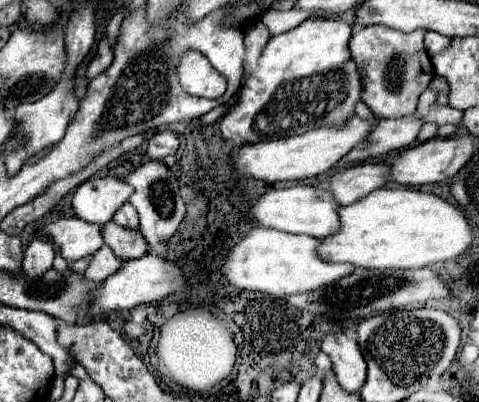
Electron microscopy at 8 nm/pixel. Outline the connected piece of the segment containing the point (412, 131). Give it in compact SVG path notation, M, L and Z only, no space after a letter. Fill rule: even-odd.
M416 112L402 118L378 120L372 132L368 134L368 138L362 140L354 150L350 150L350 154L346 154L346 162L356 164L370 158L382 158L388 156L390 152L408 148L416 142L422 126L424 122L418 118Z

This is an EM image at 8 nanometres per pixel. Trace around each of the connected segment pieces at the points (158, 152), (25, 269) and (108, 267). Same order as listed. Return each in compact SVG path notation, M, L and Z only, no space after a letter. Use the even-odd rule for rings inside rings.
M162 130L158 134L154 134L150 140L148 140L148 158L150 160L164 160L166 156L170 154L176 154L180 142L178 142L178 136L170 130Z
M34 238L24 252L24 262L22 262L22 274L28 280L38 280L44 272L48 272L52 268L52 260L54 260L54 250L50 246L50 242L46 238L38 240Z
M102 246L90 260L84 278L92 280L92 282L102 282L106 280L110 274L114 274L114 270L118 270L118 266L122 266L122 260L118 260L114 256L114 252L108 246Z

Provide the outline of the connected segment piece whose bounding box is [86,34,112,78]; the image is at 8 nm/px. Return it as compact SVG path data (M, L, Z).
M108 34L102 36L102 40L98 42L98 48L96 48L96 56L94 60L90 62L88 66L88 74L86 78L94 78L98 76L100 72L104 72L112 62L112 48L110 48L110 40L108 40Z

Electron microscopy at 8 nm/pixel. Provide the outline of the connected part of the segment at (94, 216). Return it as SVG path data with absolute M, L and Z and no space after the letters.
M92 178L80 184L72 196L72 208L78 218L94 224L106 224L116 210L134 194L122 178Z

